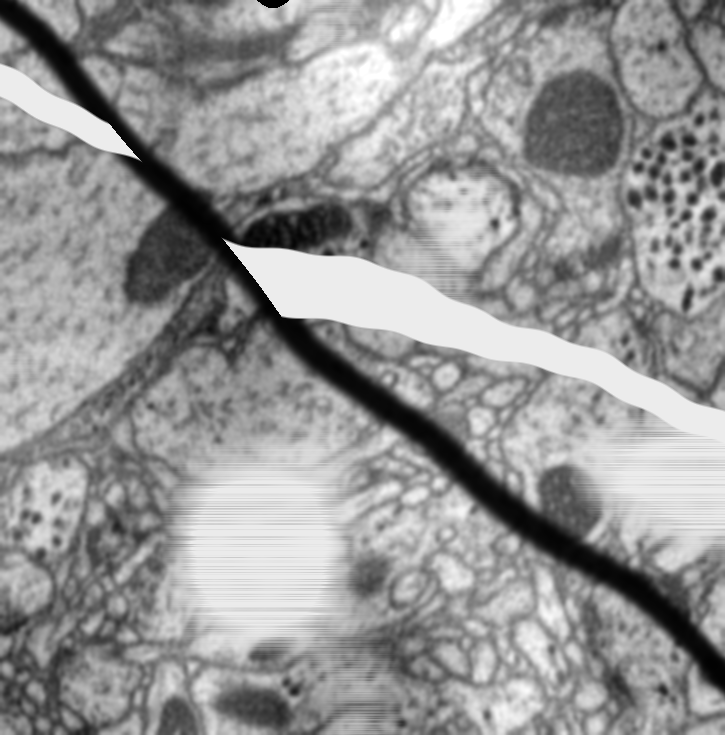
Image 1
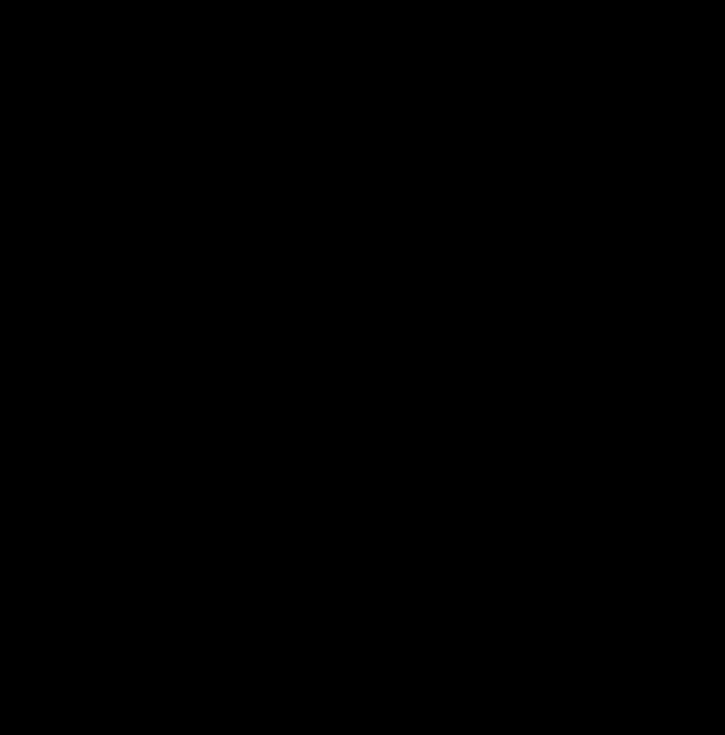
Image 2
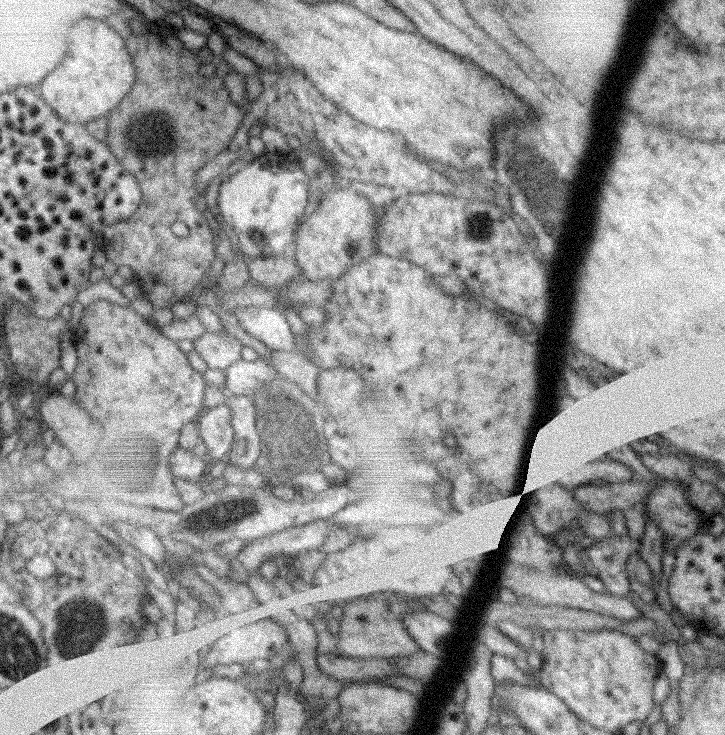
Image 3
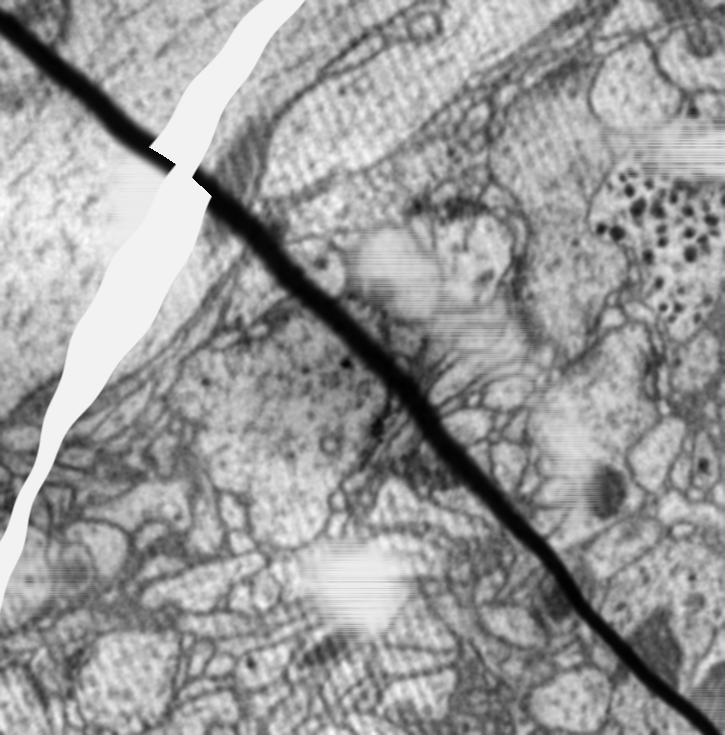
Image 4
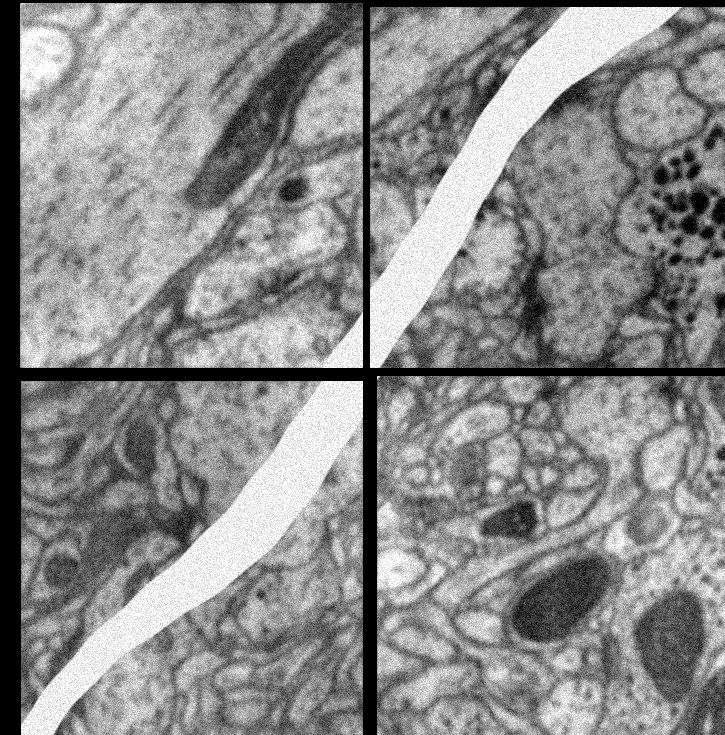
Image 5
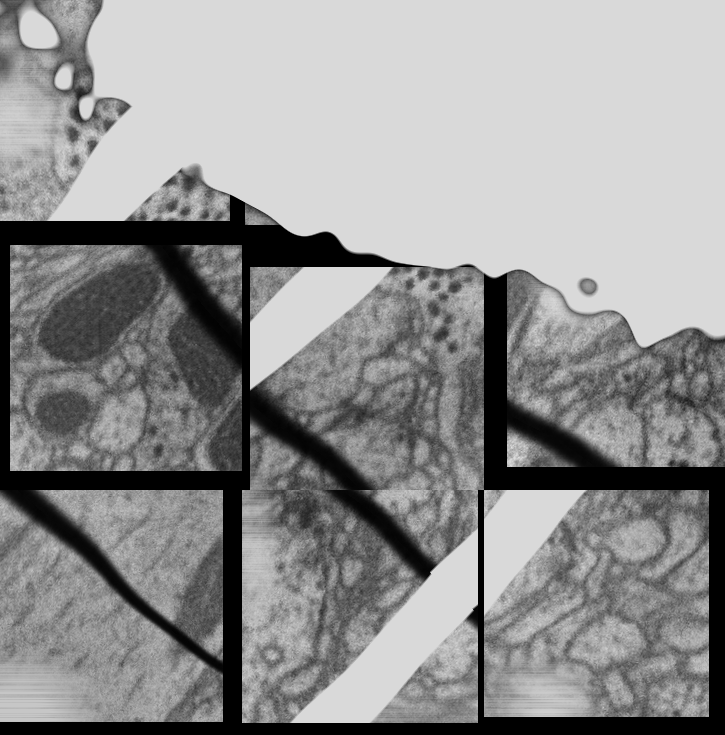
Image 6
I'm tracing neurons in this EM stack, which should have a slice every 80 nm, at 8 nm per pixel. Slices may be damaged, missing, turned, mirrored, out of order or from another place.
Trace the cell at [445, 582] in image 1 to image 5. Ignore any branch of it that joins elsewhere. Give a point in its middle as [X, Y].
[386, 571]

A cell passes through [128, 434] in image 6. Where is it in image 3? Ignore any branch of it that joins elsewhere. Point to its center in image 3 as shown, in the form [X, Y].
[214, 707]

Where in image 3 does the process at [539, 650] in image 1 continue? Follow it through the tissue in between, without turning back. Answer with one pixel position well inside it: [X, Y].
[248, 644]

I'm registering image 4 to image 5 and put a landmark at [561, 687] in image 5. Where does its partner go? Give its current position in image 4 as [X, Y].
[577, 675]

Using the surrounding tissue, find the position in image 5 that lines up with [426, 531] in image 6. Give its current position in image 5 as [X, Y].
[496, 317]

